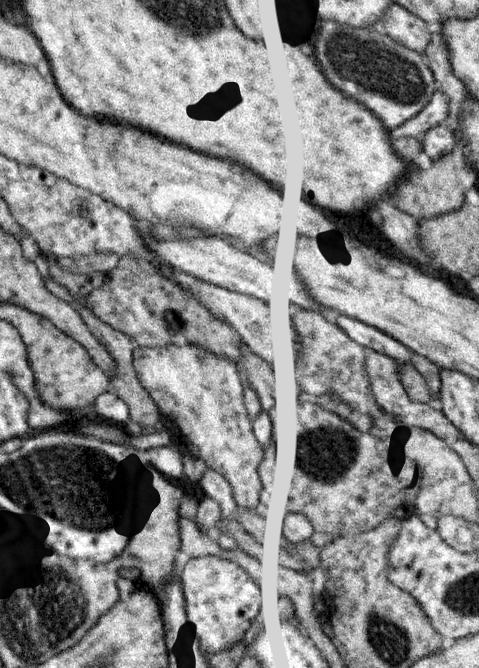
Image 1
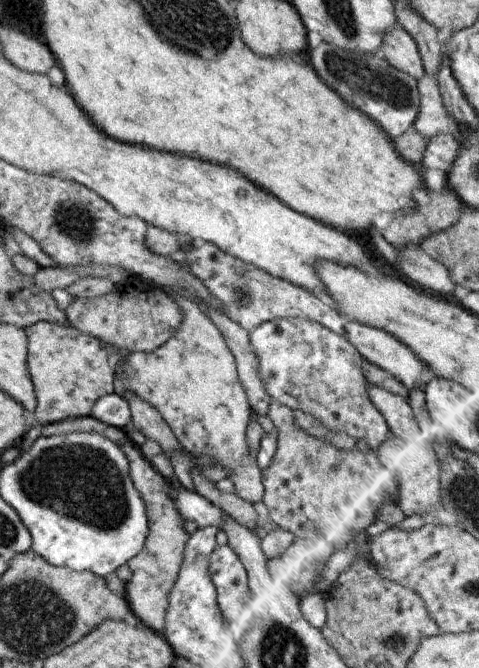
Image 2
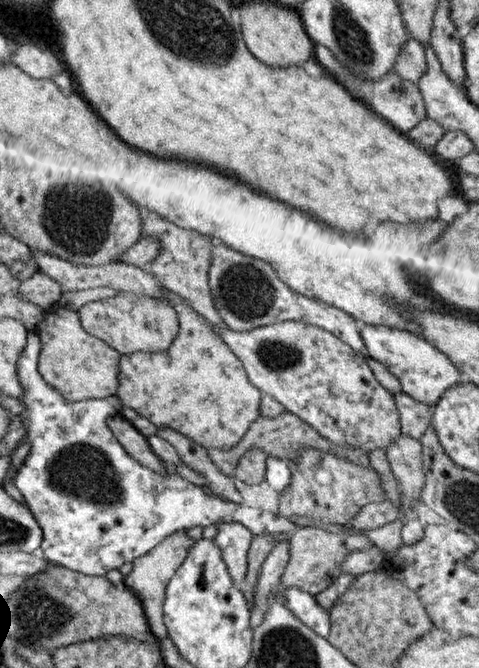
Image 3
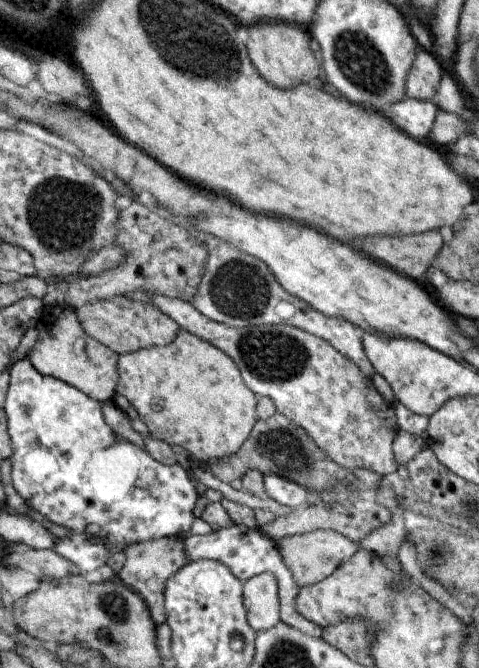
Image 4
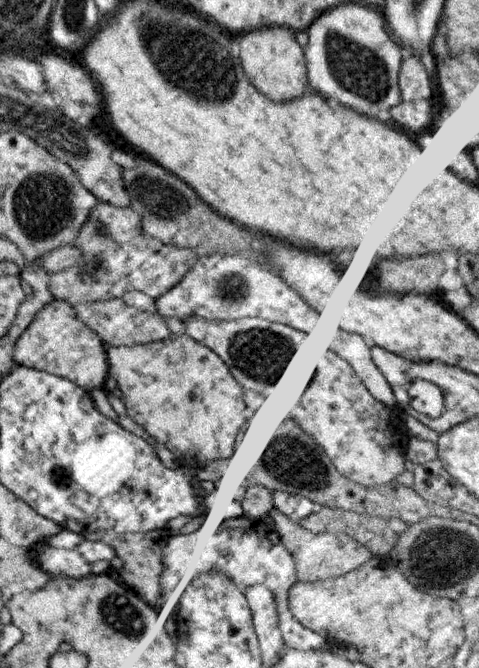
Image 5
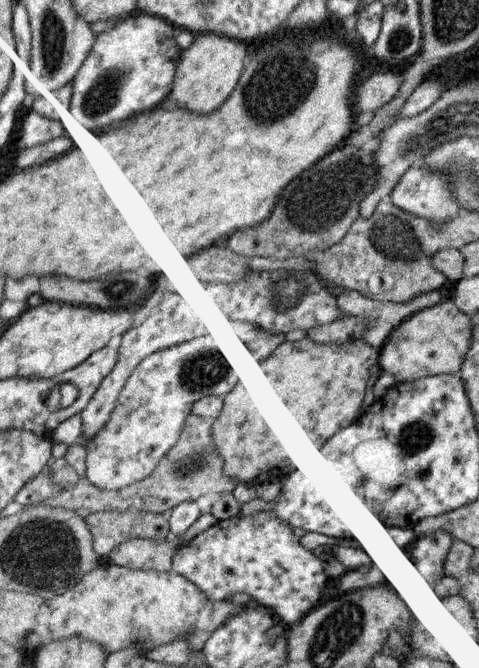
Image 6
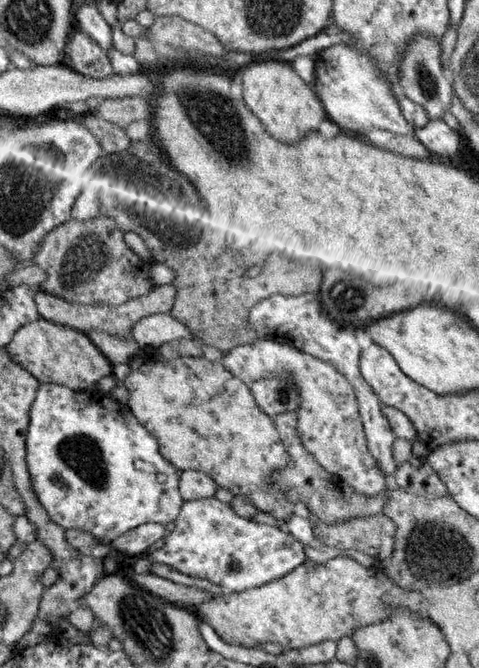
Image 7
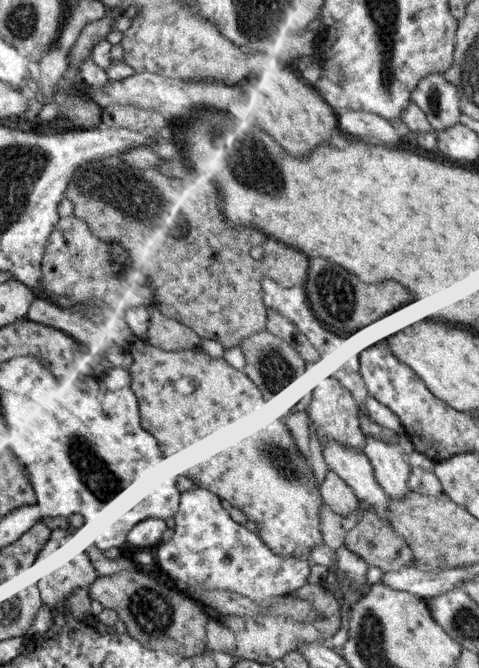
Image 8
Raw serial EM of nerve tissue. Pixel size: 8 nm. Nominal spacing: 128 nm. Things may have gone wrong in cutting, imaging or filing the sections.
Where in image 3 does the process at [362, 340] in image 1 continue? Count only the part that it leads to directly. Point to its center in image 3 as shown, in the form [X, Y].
[425, 373]

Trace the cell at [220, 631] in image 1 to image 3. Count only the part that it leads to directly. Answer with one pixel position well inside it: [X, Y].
[233, 539]

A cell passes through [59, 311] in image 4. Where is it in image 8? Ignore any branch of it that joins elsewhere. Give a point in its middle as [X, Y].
[24, 338]

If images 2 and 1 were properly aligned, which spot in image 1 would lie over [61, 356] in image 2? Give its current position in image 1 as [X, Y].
[53, 353]

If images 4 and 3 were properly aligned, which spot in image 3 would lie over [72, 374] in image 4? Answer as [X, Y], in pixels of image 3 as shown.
[76, 375]

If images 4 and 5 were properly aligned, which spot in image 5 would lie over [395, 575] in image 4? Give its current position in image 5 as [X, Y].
[402, 580]

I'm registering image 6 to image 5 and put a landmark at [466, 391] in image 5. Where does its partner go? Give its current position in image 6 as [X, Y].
[19, 387]

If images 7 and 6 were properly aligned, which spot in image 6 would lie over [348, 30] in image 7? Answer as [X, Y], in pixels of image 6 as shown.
[136, 24]

